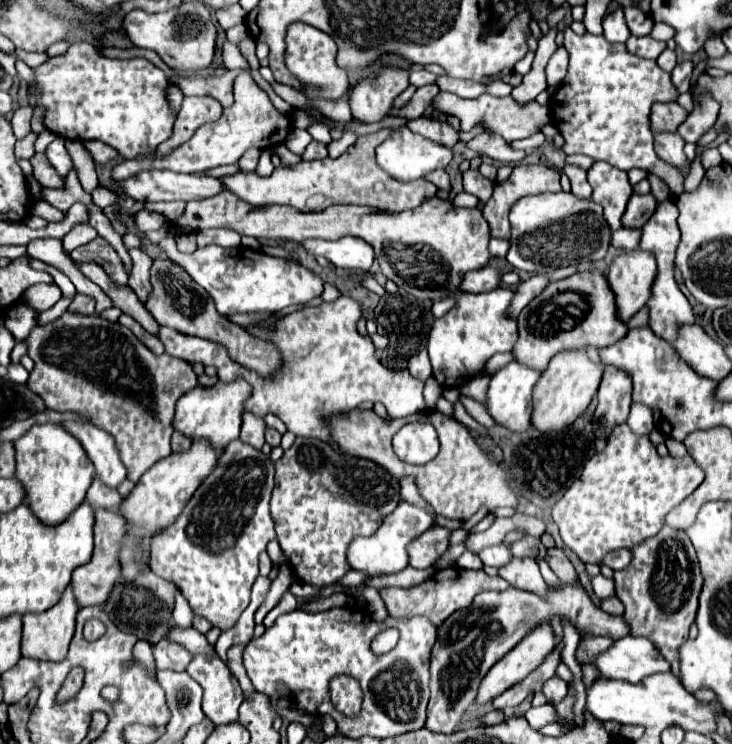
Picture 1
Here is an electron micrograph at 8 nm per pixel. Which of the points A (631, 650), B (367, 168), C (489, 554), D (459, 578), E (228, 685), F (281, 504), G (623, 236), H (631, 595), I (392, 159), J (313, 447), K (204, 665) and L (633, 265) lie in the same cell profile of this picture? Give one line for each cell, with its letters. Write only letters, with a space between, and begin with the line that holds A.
A
B
C
D
E K
F J
G
H
I
L

